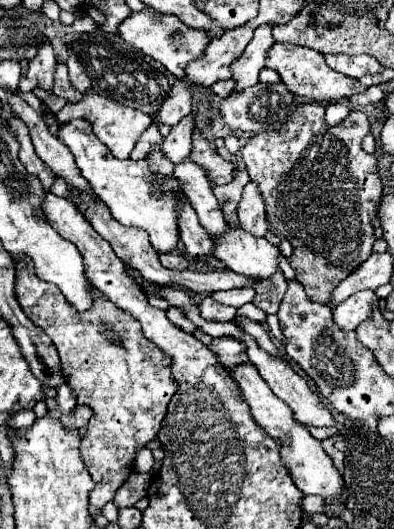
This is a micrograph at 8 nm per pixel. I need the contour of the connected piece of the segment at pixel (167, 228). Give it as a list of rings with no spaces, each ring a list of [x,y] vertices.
[[[73,119],[67,123],[59,123],[57,137],[69,147],[75,157],[77,169],[87,179],[91,191],[111,209],[111,215],[121,225],[141,227],[147,231],[149,241],[157,253],[169,253],[177,247],[179,231],[177,231],[177,213],[175,213],[175,191],[179,183],[175,177],[163,179],[153,175],[143,161],[133,159],[117,159],[111,155],[109,147],[105,147],[99,137],[91,131],[91,123],[85,119]]]

